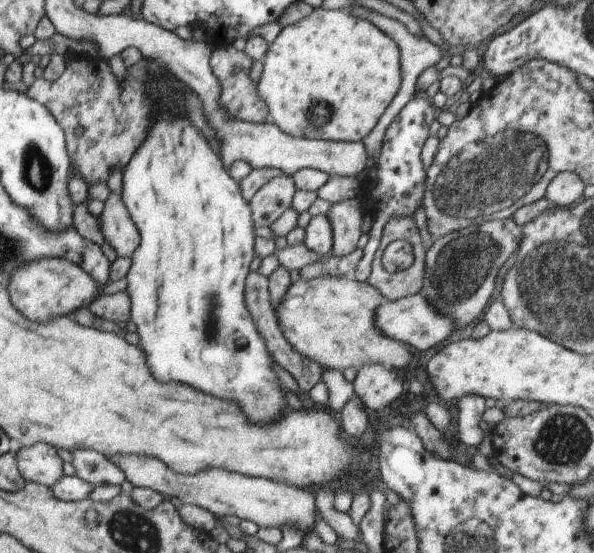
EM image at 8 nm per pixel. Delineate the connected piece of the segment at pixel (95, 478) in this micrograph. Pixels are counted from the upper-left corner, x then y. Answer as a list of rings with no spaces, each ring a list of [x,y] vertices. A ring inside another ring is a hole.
[[[74,450],[72,466],[76,469],[76,475],[84,481],[95,486],[121,485],[126,486],[126,479],[122,470],[105,455],[97,451]]]

